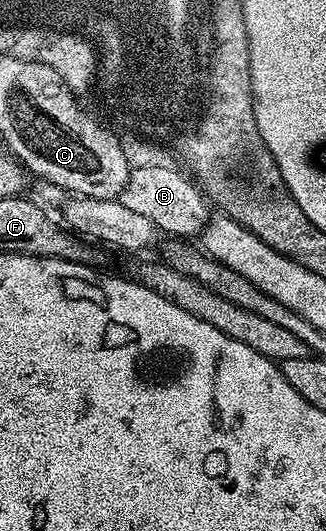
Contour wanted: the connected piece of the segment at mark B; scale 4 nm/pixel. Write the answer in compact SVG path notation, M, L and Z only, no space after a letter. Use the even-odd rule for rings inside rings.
M142 165L139 169L138 166L131 168L128 183L124 183L120 199L124 207L152 219L152 223L156 223L156 227L163 234L171 233L171 238L174 239L197 238L208 224L208 201L203 190L185 172L183 173L170 165Z

